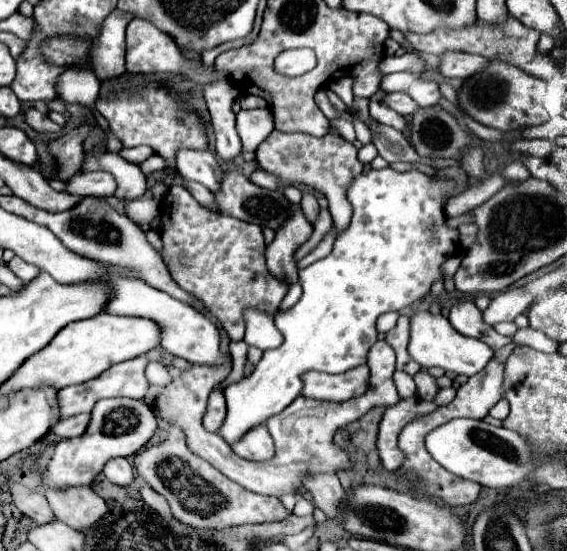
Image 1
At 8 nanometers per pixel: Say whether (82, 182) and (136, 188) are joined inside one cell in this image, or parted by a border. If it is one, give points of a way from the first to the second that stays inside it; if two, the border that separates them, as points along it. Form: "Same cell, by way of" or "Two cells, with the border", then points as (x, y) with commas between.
Two cells, with the border (81, 171), (106, 171), (107, 173), (111, 173), (111, 175), (115, 177), (117, 182), (117, 190), (115, 191), (114, 195)

